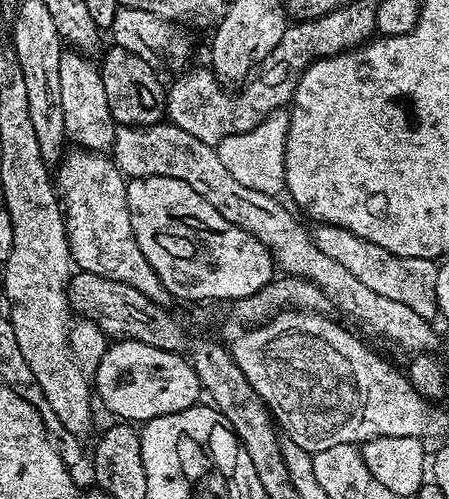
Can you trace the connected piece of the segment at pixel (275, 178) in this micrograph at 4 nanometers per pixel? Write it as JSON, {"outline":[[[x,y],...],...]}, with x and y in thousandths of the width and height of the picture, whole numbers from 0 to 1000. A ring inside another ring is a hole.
{"outline":[[[644,220],[604,224],[559,265],[532,265],[523,273],[506,273],[506,281],[479,295],[488,321],[506,335],[506,345],[532,369],[550,377],[568,377],[568,385],[586,385],[610,393],[635,381],[635,299],[639,297],[639,265],[644,263]]]}

